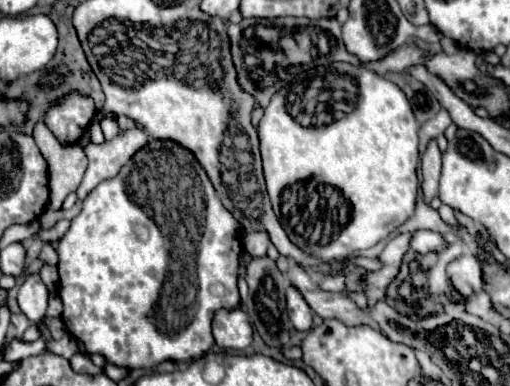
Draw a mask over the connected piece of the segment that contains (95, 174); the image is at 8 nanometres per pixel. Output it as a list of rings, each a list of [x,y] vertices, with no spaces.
[[[133,127],[101,145],[87,145],[85,155],[89,159],[89,167],[77,189],[79,199],[85,199],[87,193],[91,193],[101,181],[113,179],[121,171],[121,167],[135,155],[135,151],[143,149],[147,143],[147,133],[141,127]]]

